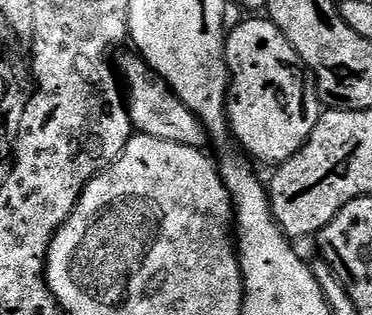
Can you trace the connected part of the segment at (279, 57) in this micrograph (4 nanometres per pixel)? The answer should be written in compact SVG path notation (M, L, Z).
M245 18L242 24L237 24L234 28L232 25L225 38L225 61L230 75L227 115L232 137L246 148L242 149L254 161L262 160L270 166L287 162L287 158L294 156L307 142L323 111L313 73L305 65L303 58L299 58L299 54L279 30L279 26L275 26L268 18Z

